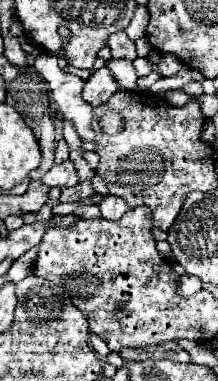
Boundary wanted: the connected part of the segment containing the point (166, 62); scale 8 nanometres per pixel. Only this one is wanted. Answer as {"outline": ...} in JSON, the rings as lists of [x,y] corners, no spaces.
{"outline":[[[163,55],[157,67],[159,67],[159,73],[161,73],[163,77],[171,77],[171,75],[175,75],[175,73],[183,67],[183,63],[181,63],[181,59],[177,59],[175,55]]]}

